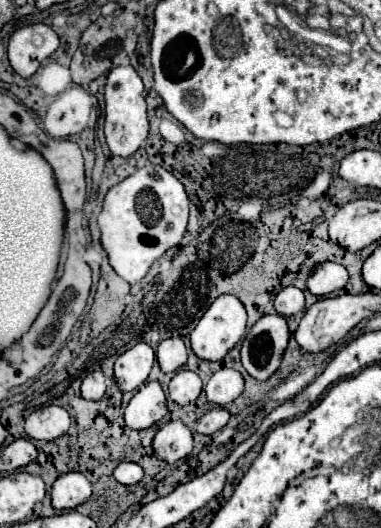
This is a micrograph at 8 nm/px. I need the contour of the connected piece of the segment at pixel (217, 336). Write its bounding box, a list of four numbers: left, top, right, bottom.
[190,294,246,360]

